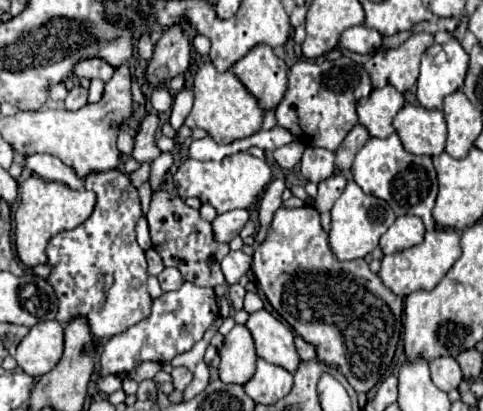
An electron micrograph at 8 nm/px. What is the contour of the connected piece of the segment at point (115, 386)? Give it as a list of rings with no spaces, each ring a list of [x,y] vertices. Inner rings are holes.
[[[96,375],[96,387],[102,391],[102,393],[106,393],[106,395],[110,395],[110,393],[114,393],[114,391],[118,391],[118,389],[122,389],[122,381],[116,377],[116,375]]]

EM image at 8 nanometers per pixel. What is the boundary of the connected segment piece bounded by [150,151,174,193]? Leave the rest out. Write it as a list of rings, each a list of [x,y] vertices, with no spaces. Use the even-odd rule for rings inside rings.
[[[172,151],[170,153],[162,153],[152,165],[150,165],[150,185],[152,185],[152,193],[156,193],[158,191],[158,187],[160,187],[160,183],[162,183],[162,179],[164,179],[164,175],[166,175],[166,171],[168,171],[168,167],[172,165]]]

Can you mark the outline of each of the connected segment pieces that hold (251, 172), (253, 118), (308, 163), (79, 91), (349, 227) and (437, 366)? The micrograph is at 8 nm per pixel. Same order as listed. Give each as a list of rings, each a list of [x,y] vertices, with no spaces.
[[[240,151],[230,157],[224,157],[222,161],[186,159],[174,175],[174,185],[182,199],[198,197],[202,203],[210,203],[218,213],[226,213],[232,209],[248,209],[270,183],[270,179],[272,171],[264,159]]]
[[[210,61],[204,63],[194,77],[194,95],[194,107],[184,121],[184,125],[188,125],[190,129],[204,129],[220,145],[228,145],[236,139],[244,139],[260,131],[264,109],[232,71],[220,73]]]
[[[306,147],[300,165],[304,179],[320,183],[330,175],[334,175],[334,153],[320,147]]]
[[[74,87],[74,89],[68,93],[68,97],[66,97],[66,101],[64,101],[64,107],[66,107],[68,111],[76,111],[76,109],[80,109],[80,107],[86,105],[86,97],[88,97],[88,89],[84,89],[84,87]]]
[[[348,181],[344,193],[332,207],[332,227],[330,227],[330,247],[334,255],[340,261],[350,261],[350,259],[362,259],[364,255],[372,253],[374,247],[378,245],[378,239],[386,229],[394,223],[396,215],[384,203],[384,199],[376,199],[374,195],[364,195],[362,189],[354,183]]]
[[[436,357],[436,359],[432,359],[430,361],[430,371],[432,371],[434,385],[442,391],[452,391],[462,381],[462,371],[460,371],[460,365],[456,363],[454,357]]]

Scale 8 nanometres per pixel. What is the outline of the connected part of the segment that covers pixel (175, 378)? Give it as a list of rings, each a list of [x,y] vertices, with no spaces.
[[[174,367],[170,375],[172,375],[172,385],[178,391],[184,391],[192,381],[192,373],[186,367]]]

